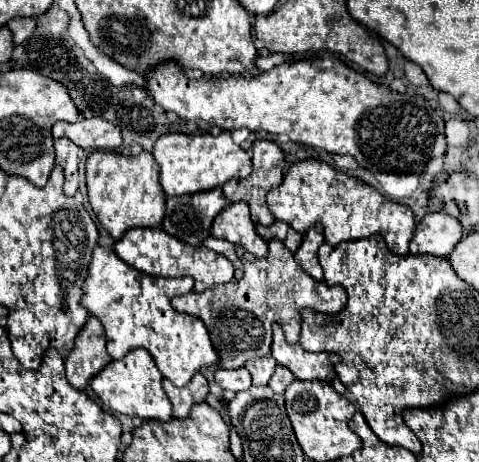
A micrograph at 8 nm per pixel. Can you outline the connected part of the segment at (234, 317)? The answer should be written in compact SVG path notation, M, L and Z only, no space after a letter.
M272 239L268 259L256 259L246 255L238 247L238 255L244 263L244 277L230 281L222 287L212 287L200 295L180 295L172 299L172 307L180 313L194 315L204 321L210 341L220 357L222 369L244 367L246 361L256 357L268 357L272 345L272 323L280 323L290 345L298 343L302 311L310 309L320 315L338 315L346 307L346 291L342 287L328 287L322 281L314 281L296 265L290 249L282 241Z

